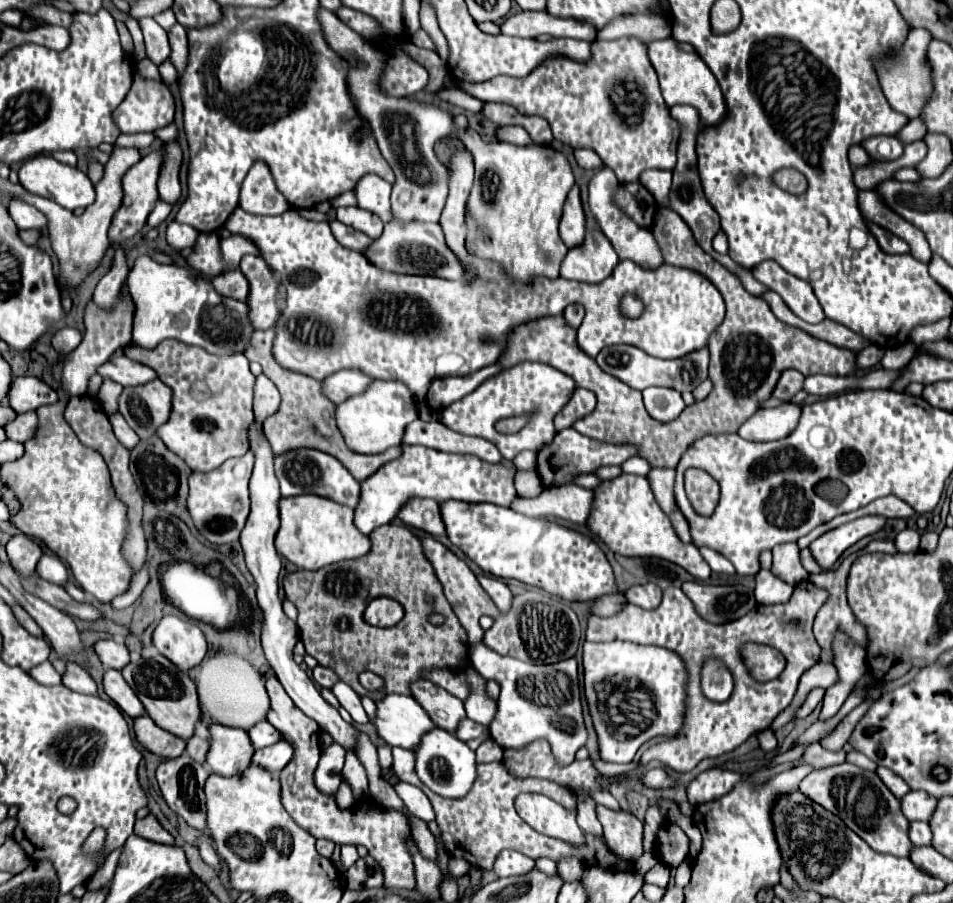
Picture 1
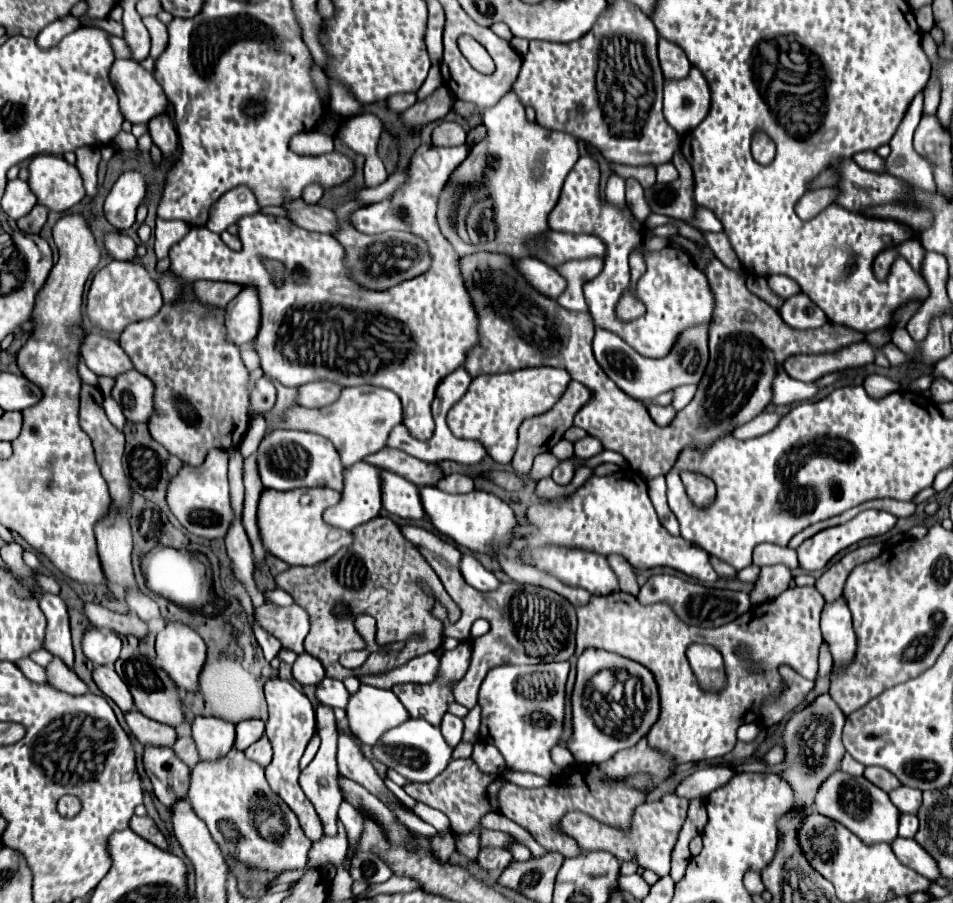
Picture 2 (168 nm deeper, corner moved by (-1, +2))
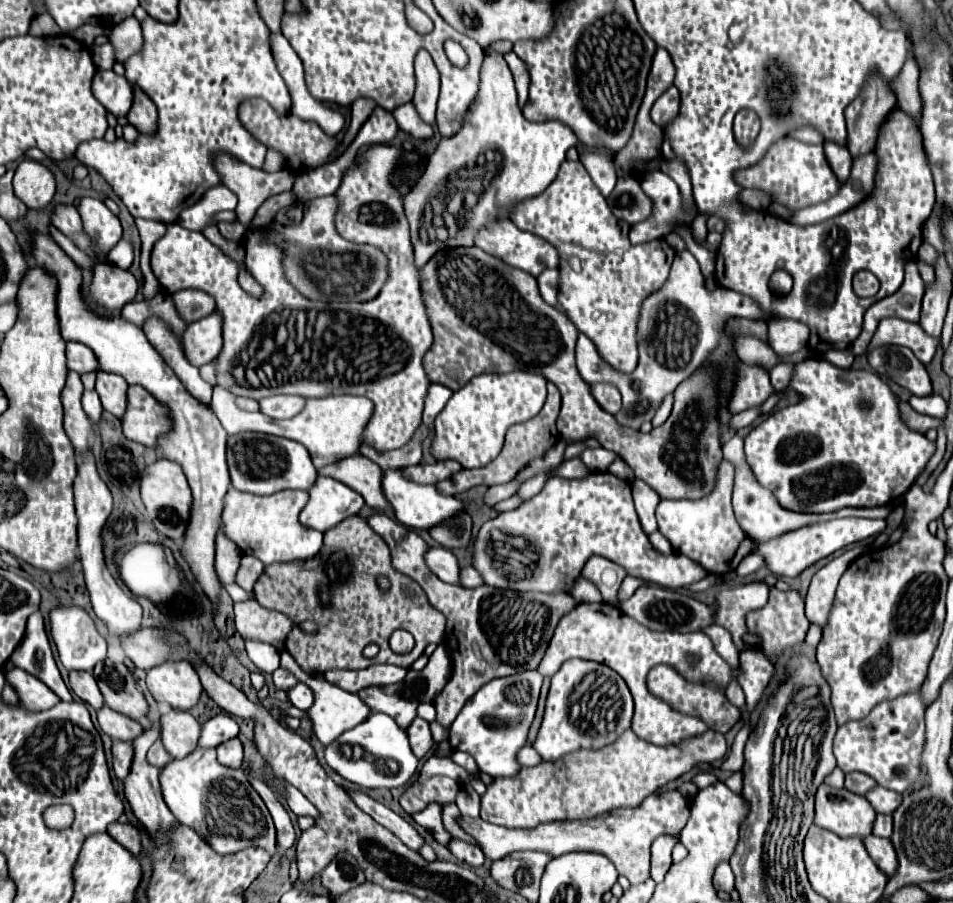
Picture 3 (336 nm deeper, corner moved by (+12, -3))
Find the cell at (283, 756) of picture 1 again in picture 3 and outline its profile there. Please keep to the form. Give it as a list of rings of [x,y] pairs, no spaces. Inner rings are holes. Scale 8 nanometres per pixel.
[[[239,739],[235,741],[227,741],[223,745],[219,745],[217,749],[217,759],[221,765],[225,767],[233,767],[233,769],[241,769],[243,761],[245,761],[245,753],[243,753],[243,743]]]

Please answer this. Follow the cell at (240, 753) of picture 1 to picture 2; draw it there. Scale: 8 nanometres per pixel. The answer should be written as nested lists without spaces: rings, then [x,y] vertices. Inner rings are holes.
[[[194,716],[192,740],[200,760],[216,760],[234,748],[234,726],[214,716]]]

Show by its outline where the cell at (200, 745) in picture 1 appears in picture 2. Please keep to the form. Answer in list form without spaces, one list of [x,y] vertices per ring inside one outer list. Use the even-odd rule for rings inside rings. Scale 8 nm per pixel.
[[[184,736],[184,738],[178,738],[176,744],[172,746],[172,750],[176,752],[176,756],[188,766],[188,768],[194,768],[194,764],[200,762],[198,758],[198,752],[196,752],[196,746],[192,742],[190,736]]]

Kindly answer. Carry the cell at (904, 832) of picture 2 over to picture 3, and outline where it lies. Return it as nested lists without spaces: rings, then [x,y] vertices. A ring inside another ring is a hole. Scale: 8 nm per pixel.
[[[877,815],[875,825],[873,825],[873,835],[889,839],[893,833],[893,817],[891,815]]]

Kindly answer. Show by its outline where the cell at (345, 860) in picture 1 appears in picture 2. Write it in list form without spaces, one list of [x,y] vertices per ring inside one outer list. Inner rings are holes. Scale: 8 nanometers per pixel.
[[[320,704],[316,708],[316,728],[318,728],[316,734],[320,736],[320,748],[318,748],[314,760],[308,764],[308,768],[304,768],[300,772],[300,788],[304,790],[306,798],[316,808],[316,814],[320,816],[320,820],[324,824],[324,834],[336,836],[336,832],[338,832],[336,812],[338,812],[338,806],[342,802],[342,794],[340,794],[340,788],[336,784],[338,782],[336,780],[336,776],[338,776],[338,768],[336,768],[338,730],[336,730],[336,722],[334,722],[334,714],[332,714],[330,706]]]

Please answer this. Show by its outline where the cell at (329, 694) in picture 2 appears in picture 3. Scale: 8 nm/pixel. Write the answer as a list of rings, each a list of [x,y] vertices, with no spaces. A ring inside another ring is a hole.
[[[297,683],[293,689],[289,689],[287,691],[287,695],[289,695],[289,699],[291,699],[291,703],[297,707],[297,709],[303,709],[303,711],[307,711],[311,705],[313,705],[313,691],[307,687],[307,685],[303,685],[303,683]]]

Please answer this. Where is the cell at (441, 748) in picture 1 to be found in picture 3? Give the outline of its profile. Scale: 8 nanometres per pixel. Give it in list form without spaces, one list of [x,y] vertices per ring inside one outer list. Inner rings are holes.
[[[373,713],[363,725],[349,729],[335,741],[335,745],[327,745],[325,761],[333,767],[343,779],[359,785],[359,787],[403,787],[407,785],[419,767],[419,757],[413,753],[409,745],[409,735],[401,729],[391,717],[383,713]]]

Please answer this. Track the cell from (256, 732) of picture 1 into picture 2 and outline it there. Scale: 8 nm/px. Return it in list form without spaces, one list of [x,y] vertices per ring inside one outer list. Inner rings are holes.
[[[244,720],[236,724],[236,750],[246,750],[250,744],[254,744],[264,734],[264,722],[262,720]]]

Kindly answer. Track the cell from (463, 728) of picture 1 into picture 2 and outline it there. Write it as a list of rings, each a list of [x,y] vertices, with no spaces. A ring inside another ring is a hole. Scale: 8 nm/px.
[[[444,714],[442,722],[440,722],[440,732],[444,736],[444,740],[448,740],[448,744],[454,748],[460,740],[462,740],[462,720],[454,714]]]

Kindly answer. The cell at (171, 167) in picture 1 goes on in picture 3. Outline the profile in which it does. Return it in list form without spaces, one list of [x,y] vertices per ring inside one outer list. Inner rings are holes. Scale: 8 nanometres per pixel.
[[[139,87],[133,89],[135,89],[135,101],[131,113],[127,113],[127,119],[139,133],[151,135],[157,129],[157,107]]]

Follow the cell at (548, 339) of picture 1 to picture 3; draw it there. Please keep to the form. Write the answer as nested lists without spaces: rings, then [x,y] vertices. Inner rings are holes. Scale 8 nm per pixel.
[[[455,247],[437,253],[423,269],[423,291],[427,301],[427,315],[431,317],[435,345],[429,349],[423,365],[427,365],[427,375],[433,383],[441,383],[451,391],[461,389],[471,377],[481,373],[509,373],[509,371],[535,371],[541,373],[547,381],[555,383],[561,389],[563,405],[557,419],[557,431],[567,439],[587,439],[593,437],[601,443],[601,447],[617,453],[635,473],[635,479],[645,481],[653,487],[659,497],[669,499],[699,499],[711,493],[711,485],[715,483],[715,465],[721,461],[721,423],[717,419],[717,409],[721,405],[721,375],[719,365],[733,369],[737,363],[735,355],[735,337],[751,335],[759,341],[767,343],[767,323],[761,319],[729,319],[721,329],[719,345],[709,353],[707,363],[703,363],[687,381],[683,381],[675,391],[675,403],[669,419],[653,427],[649,433],[635,431],[631,427],[623,427],[617,419],[607,413],[591,393],[591,387],[583,381],[575,365],[575,343],[577,343],[577,327],[565,317],[563,311],[547,305],[537,289],[535,277],[523,273],[497,257],[491,257],[479,247]]]

